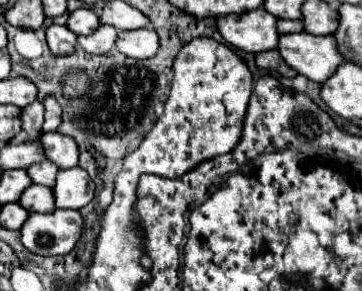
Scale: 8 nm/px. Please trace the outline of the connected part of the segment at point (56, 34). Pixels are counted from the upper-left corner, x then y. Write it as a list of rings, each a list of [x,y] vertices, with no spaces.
[[[50,25],[46,29],[46,41],[54,55],[72,55],[78,47],[76,35],[62,25]]]

